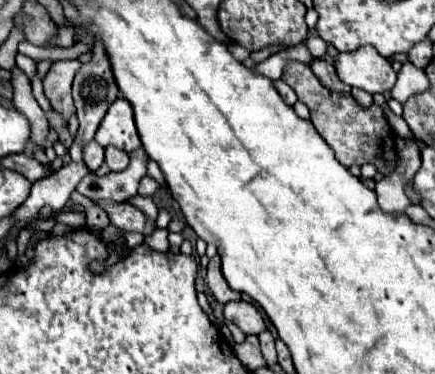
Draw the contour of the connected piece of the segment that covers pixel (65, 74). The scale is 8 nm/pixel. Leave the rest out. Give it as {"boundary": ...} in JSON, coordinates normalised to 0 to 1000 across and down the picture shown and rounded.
{"boundary":[[[182,160],[122,166],[99,214],[103,257],[117,267],[117,283],[126,283],[126,294],[145,305],[149,321],[159,321],[159,310],[172,299],[163,262],[163,219],[182,182],[186,182]]]}

